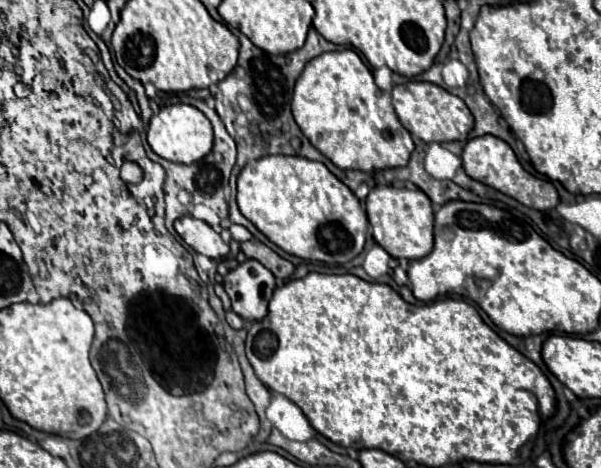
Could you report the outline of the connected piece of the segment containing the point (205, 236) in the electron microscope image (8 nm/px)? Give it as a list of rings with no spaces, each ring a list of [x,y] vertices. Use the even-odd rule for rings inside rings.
[[[181,216],[175,220],[177,234],[199,254],[209,258],[223,258],[229,252],[229,244],[203,220],[193,216]]]

